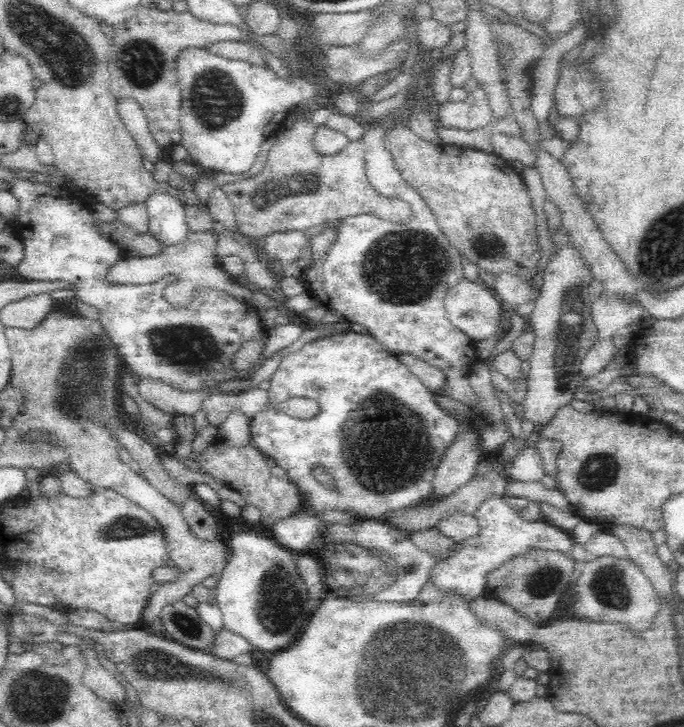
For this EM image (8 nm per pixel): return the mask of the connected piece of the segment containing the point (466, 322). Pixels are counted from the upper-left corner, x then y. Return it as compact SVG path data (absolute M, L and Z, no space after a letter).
M464 278L460 284L450 288L444 306L450 322L474 342L482 342L492 334L502 336L500 298L482 282L468 282Z

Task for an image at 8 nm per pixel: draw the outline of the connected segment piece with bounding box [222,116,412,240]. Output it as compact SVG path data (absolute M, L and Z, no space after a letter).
M300 116L288 130L280 132L270 146L268 162L260 174L248 180L224 184L222 192L234 206L236 222L242 236L264 240L276 232L310 230L328 222L340 222L356 216L378 216L378 220L408 224L412 206L402 200L380 196L366 176L364 140L348 142L340 154L322 156L314 150L314 124Z

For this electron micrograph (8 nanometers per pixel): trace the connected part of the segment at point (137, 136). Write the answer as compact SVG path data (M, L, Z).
M118 98L116 112L118 112L118 118L122 120L126 132L130 134L130 138L138 146L140 154L152 164L162 162L164 150L160 150L160 146L152 138L150 128L148 128L148 118L146 118L142 106L134 98Z

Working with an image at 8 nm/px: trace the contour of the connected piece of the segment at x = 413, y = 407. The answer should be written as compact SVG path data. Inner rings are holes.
M352 330L346 334L312 340L304 344L302 350L284 356L276 372L270 376L268 400L270 406L250 418L252 444L288 472L286 478L298 486L304 502L304 508L300 512L272 524L268 528L272 532L268 534L274 538L276 544L296 554L312 548L316 542L314 538L324 538L320 530L326 522L316 520L316 512L342 510L360 520L378 520L378 516L390 510L400 510L430 500L434 490L434 476L438 472L442 456L462 432L460 420L452 418L444 408L440 408L434 392L426 388L426 384L422 384L410 372L410 368L398 360L396 354L382 348L382 344L370 334L356 334ZM294 396L316 400L320 406L318 414L310 420L300 420L278 410L280 402ZM312 464L322 466L334 478L334 490L318 484L310 470Z

